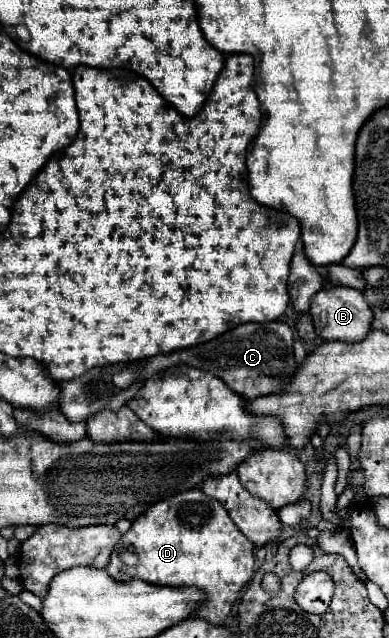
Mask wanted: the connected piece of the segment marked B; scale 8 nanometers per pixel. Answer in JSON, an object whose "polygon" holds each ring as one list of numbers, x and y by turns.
{"polygon":[[327,286,319,290,311,300,309,314,313,318,317,336,321,336,323,340,351,340,351,342,359,342,367,336,373,318,373,312,363,300,363,294,355,288,343,288,343,286]]}

